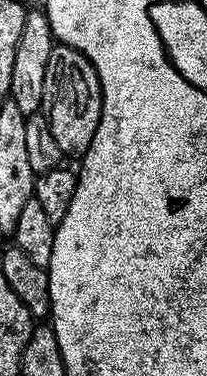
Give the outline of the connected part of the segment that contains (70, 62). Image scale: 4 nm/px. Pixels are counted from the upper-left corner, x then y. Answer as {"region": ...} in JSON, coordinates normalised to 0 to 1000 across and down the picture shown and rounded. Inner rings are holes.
{"region":[[[280,117],[251,144],[232,144],[232,186],[213,197],[213,279],[232,282],[251,367],[271,367],[300,407],[324,418],[391,420],[425,388],[444,388],[444,367],[483,324],[493,231],[444,165],[362,128]]]}

